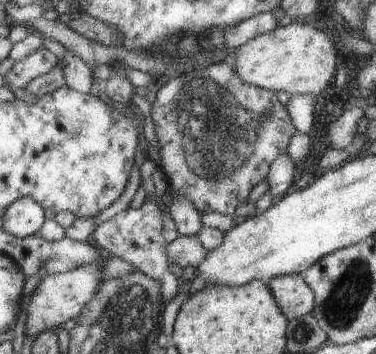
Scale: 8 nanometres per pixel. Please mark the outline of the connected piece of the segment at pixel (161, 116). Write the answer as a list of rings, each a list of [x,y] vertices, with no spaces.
[[[220,61],[218,63],[209,64],[204,68],[195,68],[189,72],[183,72],[177,77],[167,80],[155,94],[155,100],[151,104],[150,111],[153,126],[155,127],[155,137],[157,139],[157,148],[161,157],[159,167],[165,175],[165,180],[171,189],[178,191],[181,195],[185,195],[189,201],[195,206],[195,209],[201,213],[218,213],[227,217],[235,218],[234,212],[239,204],[246,201],[248,194],[260,182],[266,180],[271,162],[279,154],[286,154],[290,139],[297,133],[297,130],[292,124],[286,106],[282,106],[277,101],[277,94],[275,91],[261,89],[252,85],[247,85],[240,82],[234,74],[231,63]]]

